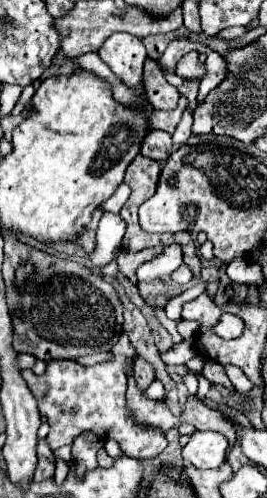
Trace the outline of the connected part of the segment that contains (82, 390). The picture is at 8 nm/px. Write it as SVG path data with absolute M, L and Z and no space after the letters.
M115 355L113 361L92 366L84 366L77 361L49 361L45 373L41 376L35 375L30 369L21 372L37 399L39 411L45 413L49 421L47 443L53 451L63 445L71 445L83 431L93 431L103 439L115 439L127 457L137 457L137 459L157 457L167 447L163 431L159 429L145 431L145 427L135 423L133 415L127 409L125 369L129 365L131 359Z

